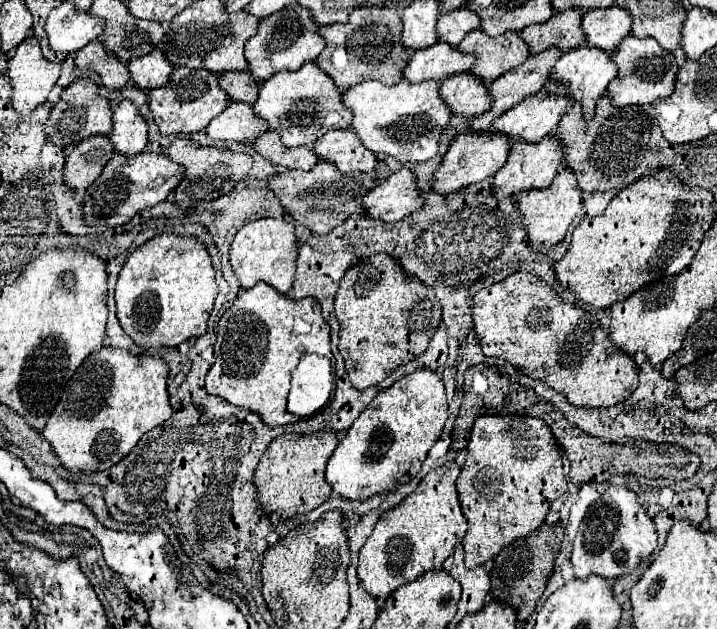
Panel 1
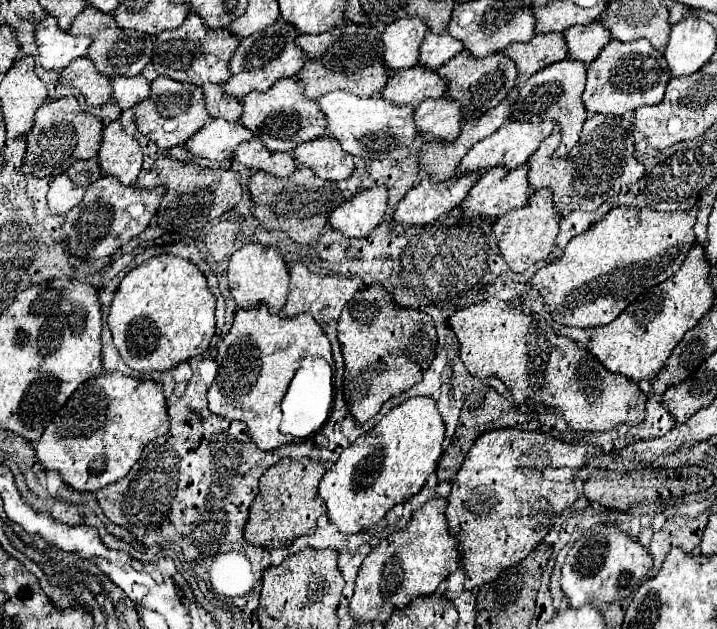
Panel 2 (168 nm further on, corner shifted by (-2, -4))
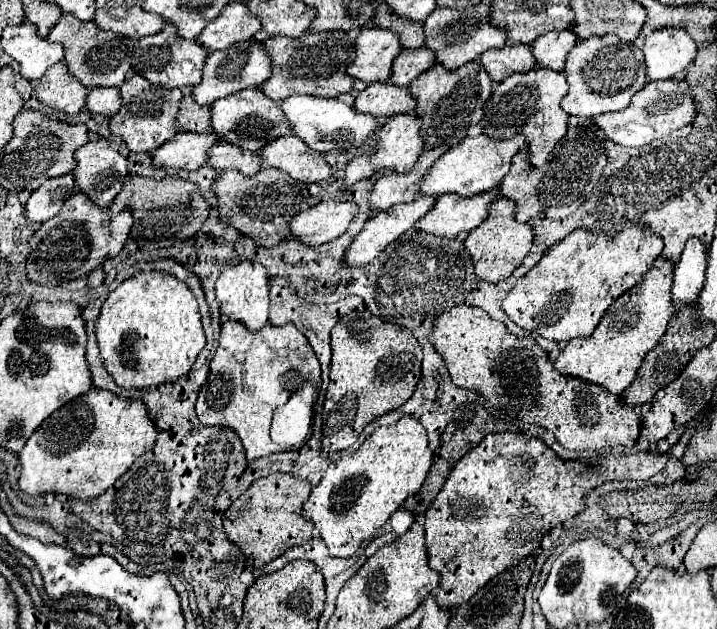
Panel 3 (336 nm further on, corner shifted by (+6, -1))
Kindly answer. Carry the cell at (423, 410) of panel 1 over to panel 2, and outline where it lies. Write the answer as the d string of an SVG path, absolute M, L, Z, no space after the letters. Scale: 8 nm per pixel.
M408 398L398 408L392 408L368 434L360 436L350 448L346 448L338 462L324 474L318 496L326 502L326 514L332 524L338 526L338 532L342 534L358 534L364 530L374 528L386 512L406 502L410 496L418 494L422 486L426 484L428 476L436 470L438 458L442 456L442 440L444 440L444 422L436 410L436 404L432 398Z

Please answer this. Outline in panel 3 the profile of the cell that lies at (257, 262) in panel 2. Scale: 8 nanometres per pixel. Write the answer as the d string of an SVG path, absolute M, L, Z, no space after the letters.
M240 261L238 265L226 265L216 281L216 299L220 313L228 319L244 323L256 331L268 323L268 301L270 301L270 277L264 265L254 261Z

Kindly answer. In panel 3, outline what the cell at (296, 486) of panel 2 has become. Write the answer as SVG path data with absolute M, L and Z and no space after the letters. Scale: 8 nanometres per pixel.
M270 473L256 479L248 491L222 515L224 531L246 555L248 567L264 567L272 559L280 557L286 549L300 545L314 537L312 521L304 519L302 505L310 495L310 483L290 473Z

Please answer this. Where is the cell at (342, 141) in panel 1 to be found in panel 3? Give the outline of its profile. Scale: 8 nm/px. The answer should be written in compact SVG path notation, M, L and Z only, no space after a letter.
M284 135L280 139L270 141L260 151L260 157L264 165L282 169L292 179L304 183L328 181L334 171L322 153L308 149L308 145L304 145L304 141L300 141L300 137L296 135Z

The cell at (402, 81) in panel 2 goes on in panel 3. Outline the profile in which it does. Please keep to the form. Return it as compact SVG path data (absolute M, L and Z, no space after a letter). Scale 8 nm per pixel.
M376 83L376 85L366 85L366 89L356 97L354 101L354 109L360 113L370 113L376 117L390 117L396 113L410 113L412 105L416 105L416 101L412 101L412 97L408 97L408 89L396 89L396 85L392 83Z

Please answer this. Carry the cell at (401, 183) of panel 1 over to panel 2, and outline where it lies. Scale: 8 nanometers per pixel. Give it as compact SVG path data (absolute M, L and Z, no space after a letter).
M384 186L356 192L342 206L334 208L328 216L328 224L348 238L364 238L384 220L386 202L388 192Z

